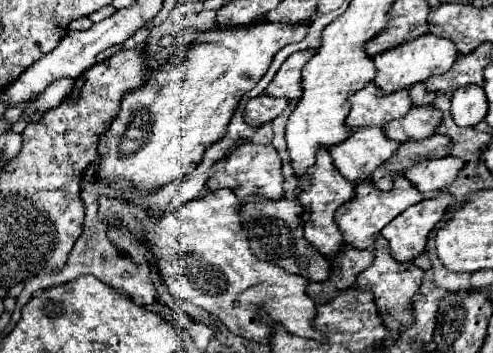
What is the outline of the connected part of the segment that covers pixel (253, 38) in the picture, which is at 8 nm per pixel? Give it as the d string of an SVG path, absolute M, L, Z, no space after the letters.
M259 22L241 28L225 28L225 30L211 30L197 40L187 58L179 66L161 66L161 70L153 70L147 76L147 84L139 90L131 90L125 94L121 102L121 110L117 118L111 122L109 130L99 138L99 166L97 176L115 182L121 190L137 190L141 194L157 192L159 188L183 179L191 174L203 160L205 150L215 144L229 126L229 120L243 98L251 88L267 72L273 56L291 42L301 42L307 36L307 26L287 26L287 24L271 24Z

